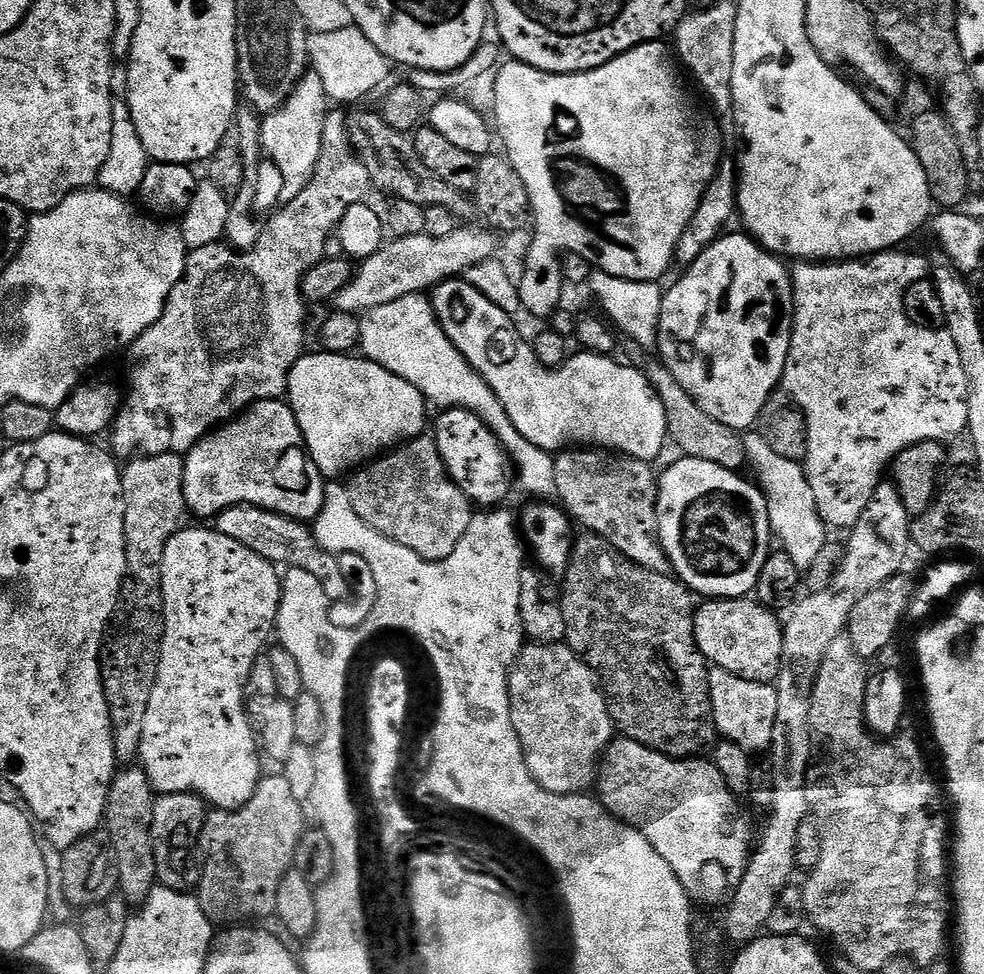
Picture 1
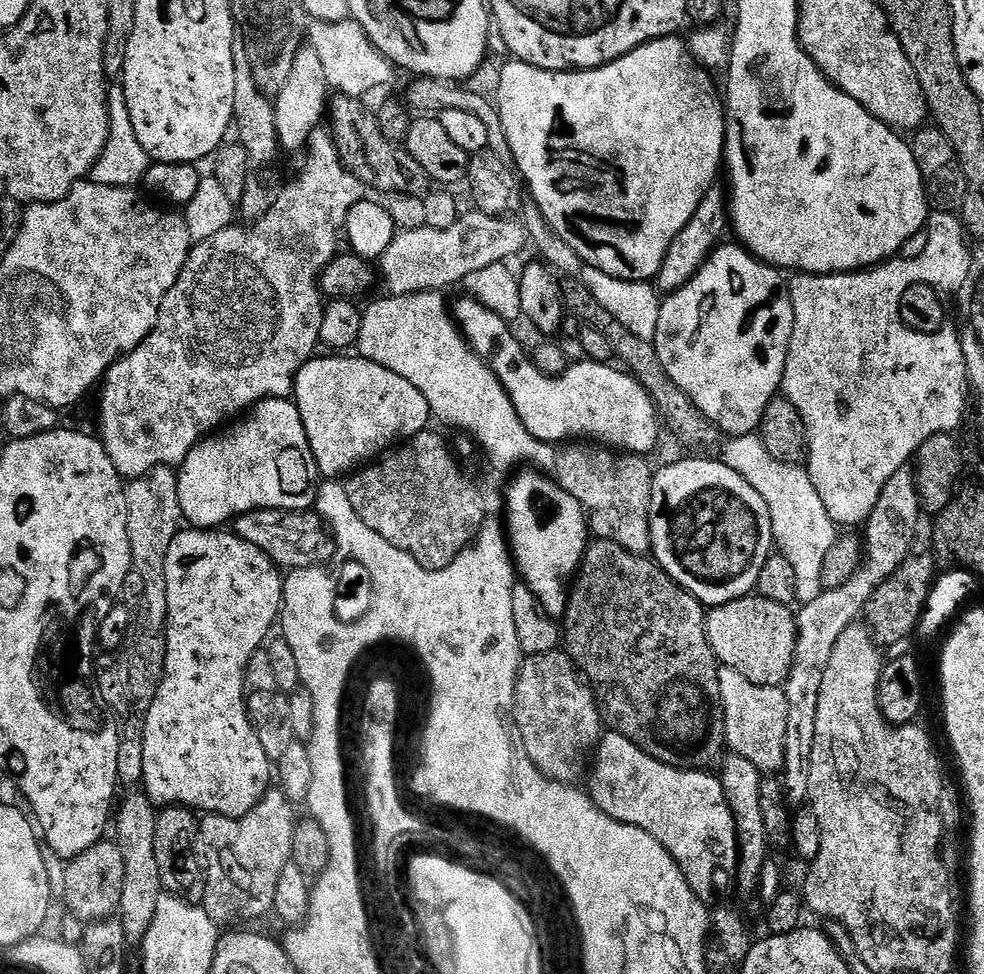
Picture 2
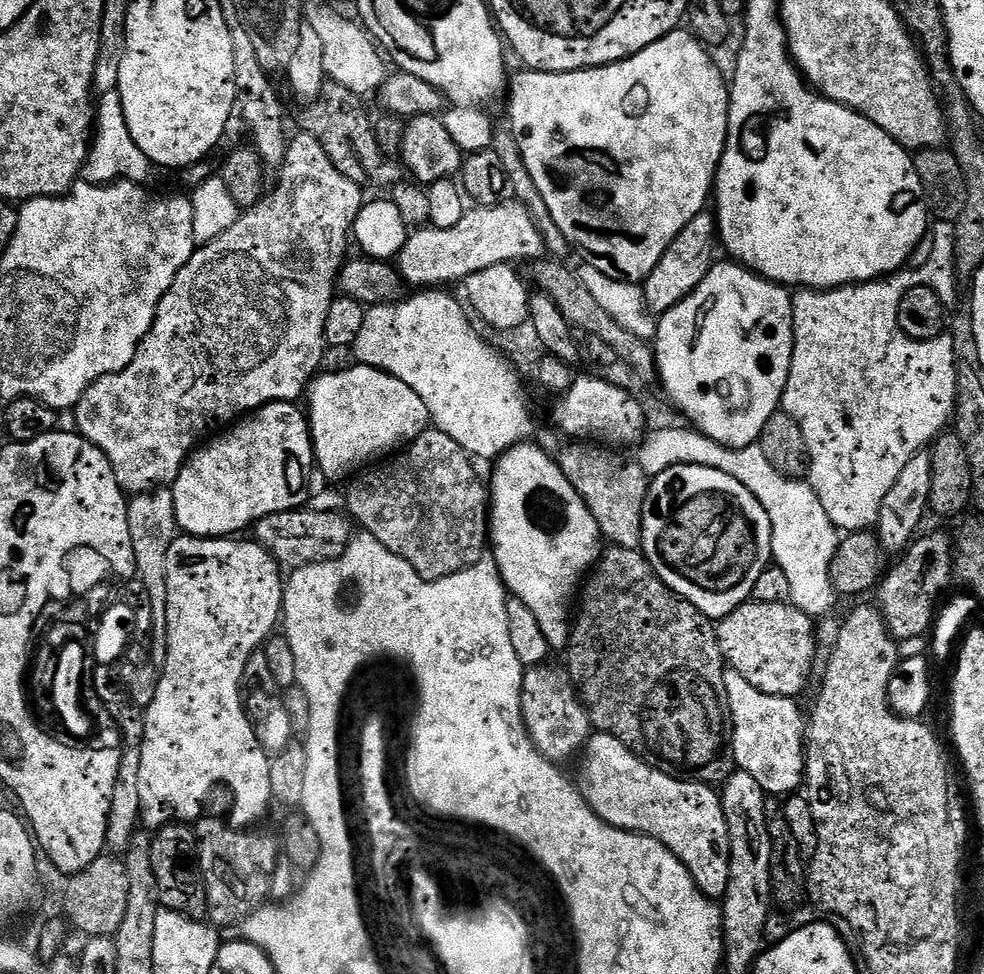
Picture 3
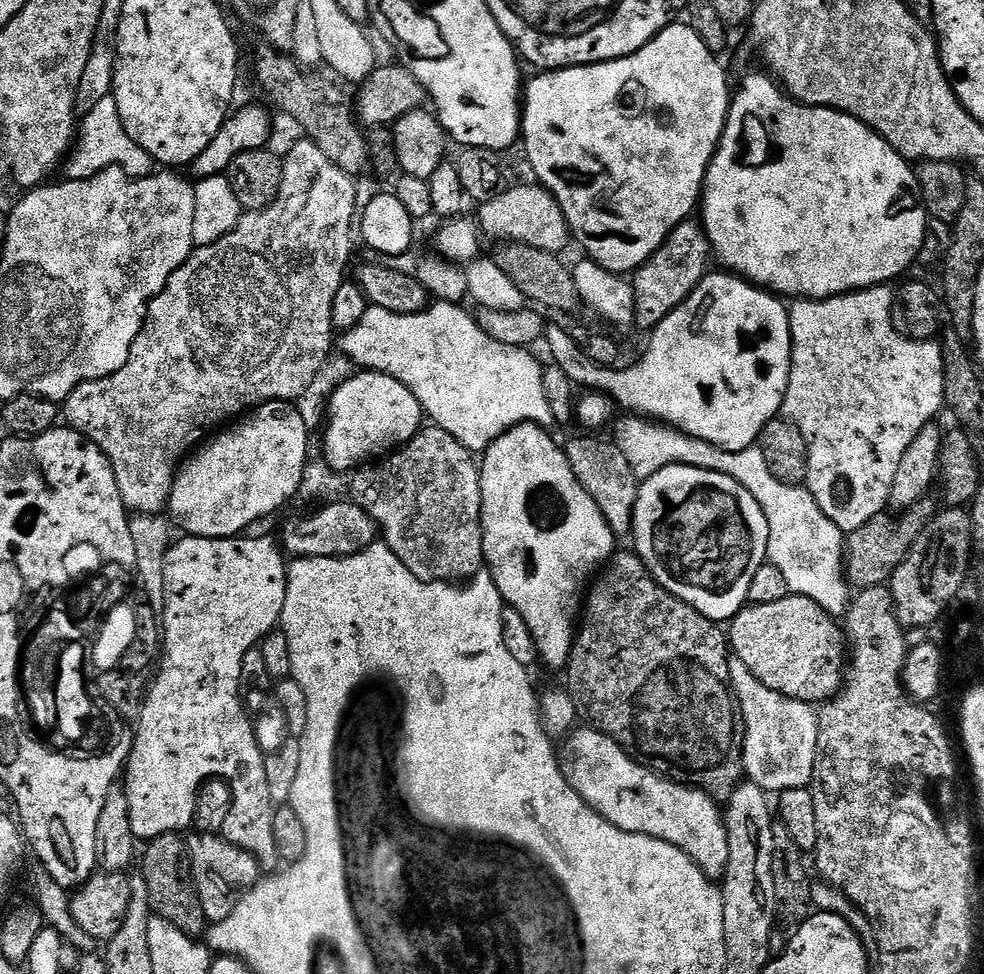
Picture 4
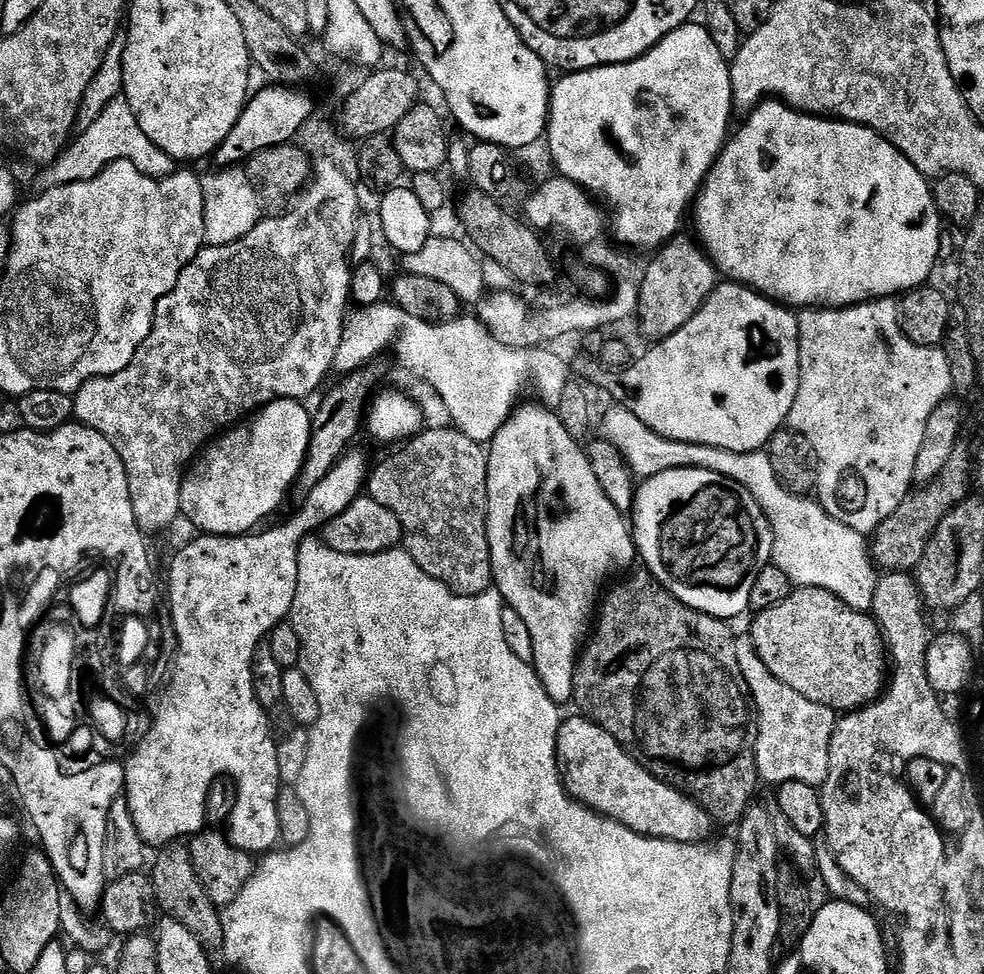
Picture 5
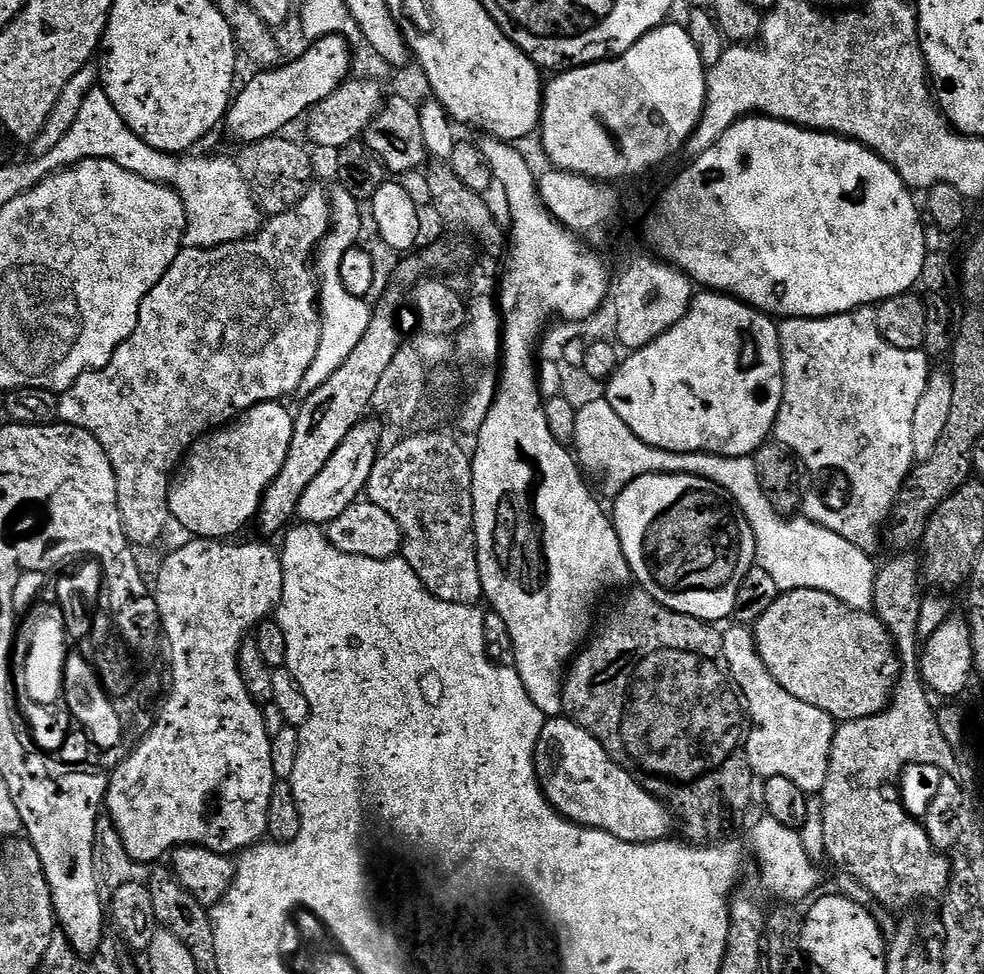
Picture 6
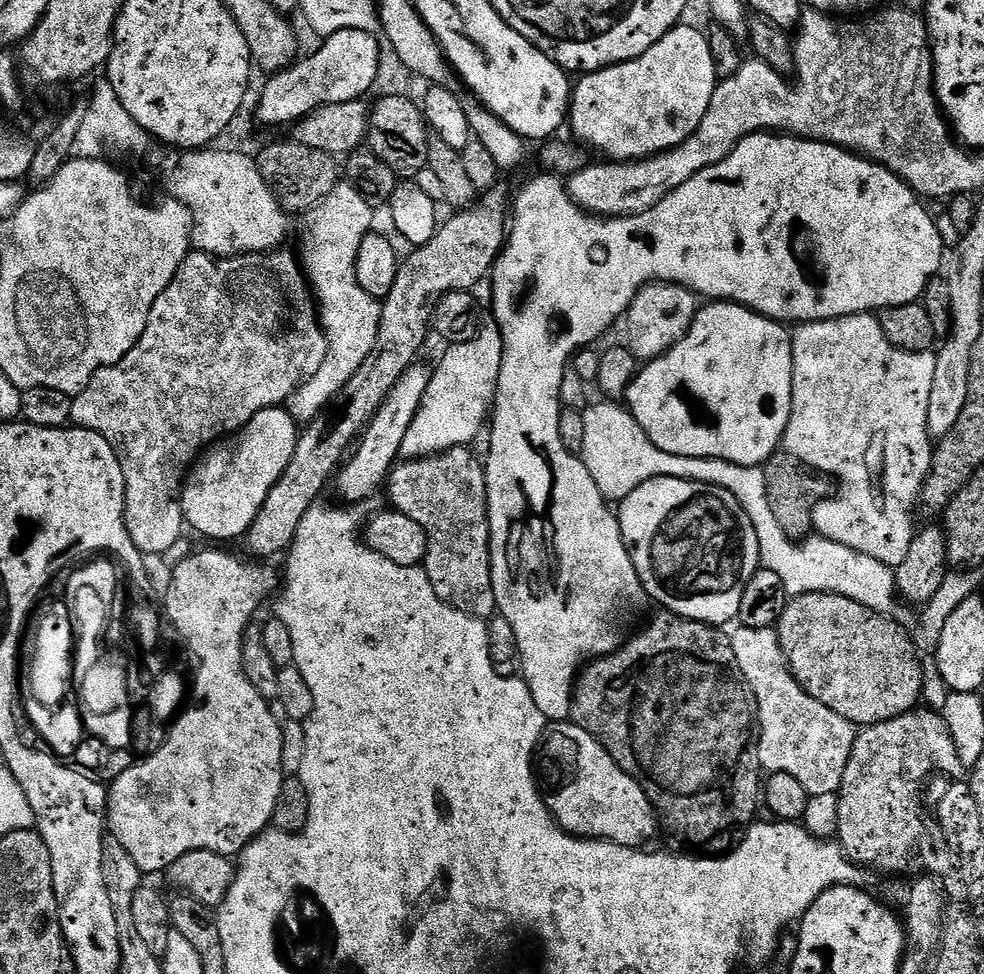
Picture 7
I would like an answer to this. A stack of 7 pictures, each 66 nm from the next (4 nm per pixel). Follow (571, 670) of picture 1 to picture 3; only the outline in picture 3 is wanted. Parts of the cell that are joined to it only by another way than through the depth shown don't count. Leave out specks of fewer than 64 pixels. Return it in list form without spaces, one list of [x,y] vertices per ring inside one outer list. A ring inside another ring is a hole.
[[[552,662],[529,667],[524,674],[520,709],[536,748],[550,761],[568,760],[576,751],[577,755],[593,735],[592,718],[567,667],[555,668]]]

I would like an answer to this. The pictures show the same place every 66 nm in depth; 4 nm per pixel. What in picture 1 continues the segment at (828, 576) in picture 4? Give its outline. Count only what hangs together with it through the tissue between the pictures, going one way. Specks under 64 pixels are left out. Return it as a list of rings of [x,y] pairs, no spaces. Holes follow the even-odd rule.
[[[758,430],[743,435],[743,447],[747,463],[754,468],[755,479],[767,502],[768,521],[773,535],[781,542],[781,549],[792,558],[801,572],[808,570],[828,543],[828,528],[817,510],[813,491],[807,478],[807,471],[799,461],[788,460],[770,448],[766,438]]]

